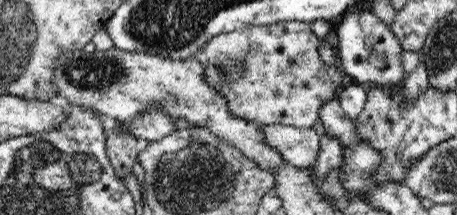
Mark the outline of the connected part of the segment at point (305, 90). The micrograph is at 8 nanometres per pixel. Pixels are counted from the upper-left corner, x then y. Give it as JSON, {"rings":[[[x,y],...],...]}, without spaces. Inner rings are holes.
{"rings":[[[277,22],[277,24],[254,26],[219,34],[211,38],[201,50],[205,52],[207,60],[204,66],[219,67],[222,74],[226,76],[226,80],[221,83],[220,90],[227,98],[230,114],[245,120],[256,121],[261,126],[277,124],[309,129],[318,124],[318,112],[321,106],[331,102],[343,86],[343,74],[335,65],[325,65],[319,57],[321,40],[325,40],[337,50],[338,38],[334,29],[321,38],[311,31],[310,23]]]}

